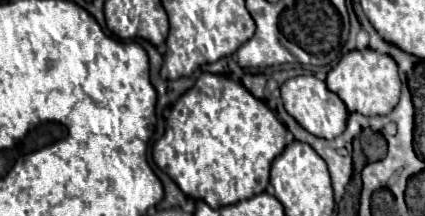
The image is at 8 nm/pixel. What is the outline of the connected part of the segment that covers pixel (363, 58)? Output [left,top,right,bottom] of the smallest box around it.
[326,48,400,116]

